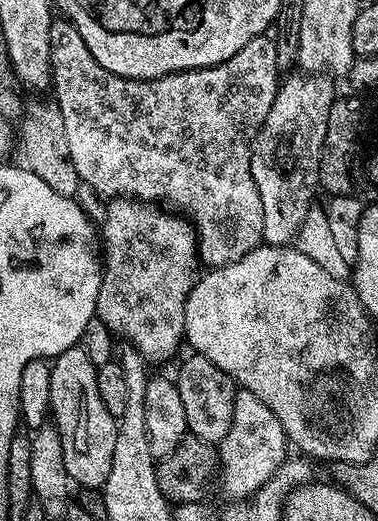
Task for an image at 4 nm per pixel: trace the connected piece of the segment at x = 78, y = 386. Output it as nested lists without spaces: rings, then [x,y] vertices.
[[[75,347],[53,358],[50,374],[50,411],[52,424],[58,429],[64,447],[64,467],[68,467],[68,475],[75,486],[101,489],[112,467],[118,422],[108,407],[104,407],[104,399],[100,399],[100,387],[96,387],[98,366],[88,359],[81,347]]]

